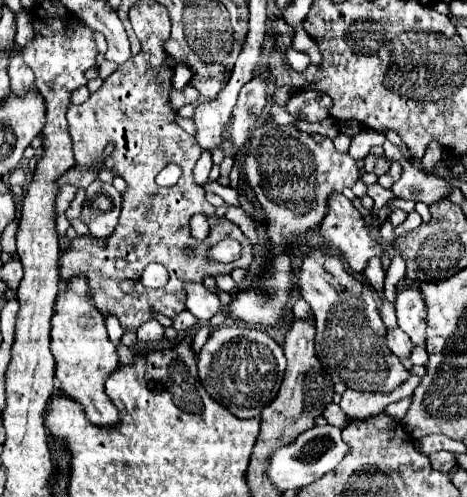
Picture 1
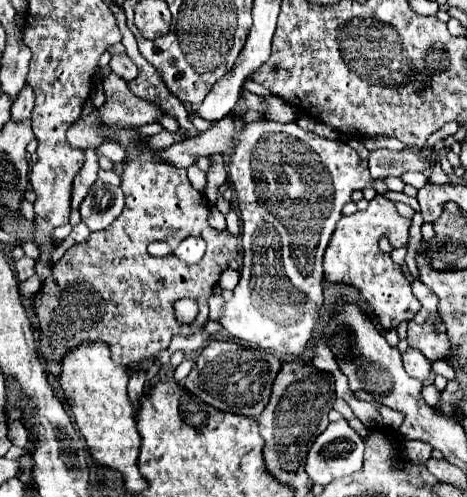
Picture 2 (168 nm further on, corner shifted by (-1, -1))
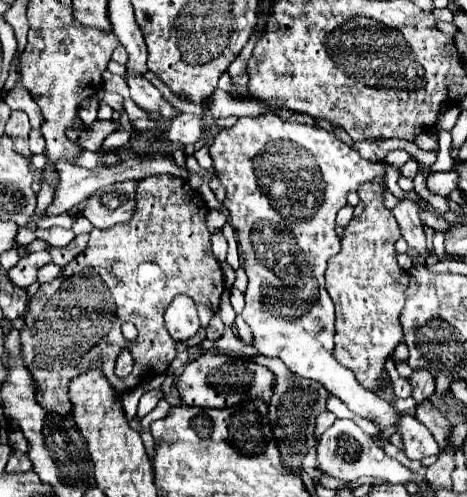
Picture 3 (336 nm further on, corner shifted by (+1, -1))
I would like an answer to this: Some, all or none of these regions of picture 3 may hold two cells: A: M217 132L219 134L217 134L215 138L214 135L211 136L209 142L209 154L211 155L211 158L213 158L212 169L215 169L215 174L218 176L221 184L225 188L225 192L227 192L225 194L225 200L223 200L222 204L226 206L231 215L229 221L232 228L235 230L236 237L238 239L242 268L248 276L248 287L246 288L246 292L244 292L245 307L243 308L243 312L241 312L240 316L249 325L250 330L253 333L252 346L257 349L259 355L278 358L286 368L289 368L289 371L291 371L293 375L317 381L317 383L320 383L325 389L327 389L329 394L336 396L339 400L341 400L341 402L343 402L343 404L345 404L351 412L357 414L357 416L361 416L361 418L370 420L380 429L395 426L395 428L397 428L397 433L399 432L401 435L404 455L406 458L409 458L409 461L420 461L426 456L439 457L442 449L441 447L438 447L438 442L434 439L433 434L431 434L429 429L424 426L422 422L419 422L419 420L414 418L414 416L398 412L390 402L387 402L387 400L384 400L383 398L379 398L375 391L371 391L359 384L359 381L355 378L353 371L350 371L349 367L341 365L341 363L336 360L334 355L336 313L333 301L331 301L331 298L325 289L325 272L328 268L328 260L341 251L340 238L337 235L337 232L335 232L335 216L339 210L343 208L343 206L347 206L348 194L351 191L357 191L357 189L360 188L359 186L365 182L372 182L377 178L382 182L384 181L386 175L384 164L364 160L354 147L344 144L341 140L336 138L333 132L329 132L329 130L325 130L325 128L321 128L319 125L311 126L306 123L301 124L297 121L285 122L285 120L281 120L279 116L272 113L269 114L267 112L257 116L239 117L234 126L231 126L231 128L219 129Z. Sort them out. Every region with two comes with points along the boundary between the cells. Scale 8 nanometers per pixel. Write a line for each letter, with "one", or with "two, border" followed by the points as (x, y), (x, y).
A: one

